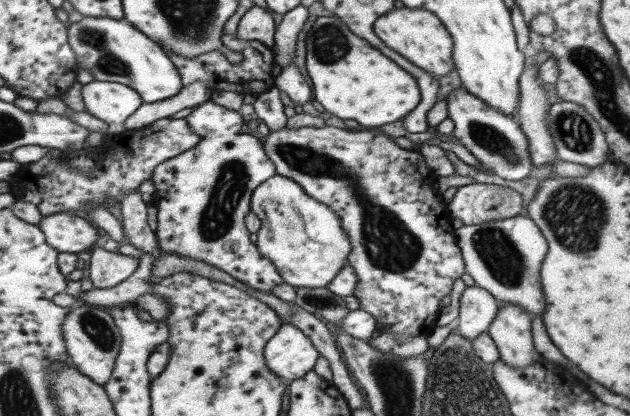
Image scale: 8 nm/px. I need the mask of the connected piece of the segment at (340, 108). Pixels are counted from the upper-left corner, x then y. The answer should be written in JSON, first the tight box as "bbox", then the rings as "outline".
{"bbox":[304,18,420,130],"outline":[[[316,18],[304,42],[304,67],[312,82],[312,96],[326,112],[342,120],[356,120],[370,130],[406,116],[420,102],[416,80],[378,50],[370,48],[366,40],[354,36],[340,19]]]}

